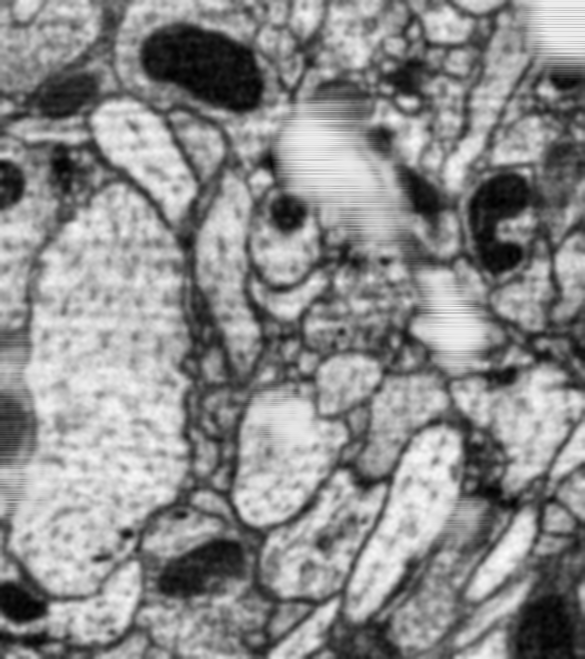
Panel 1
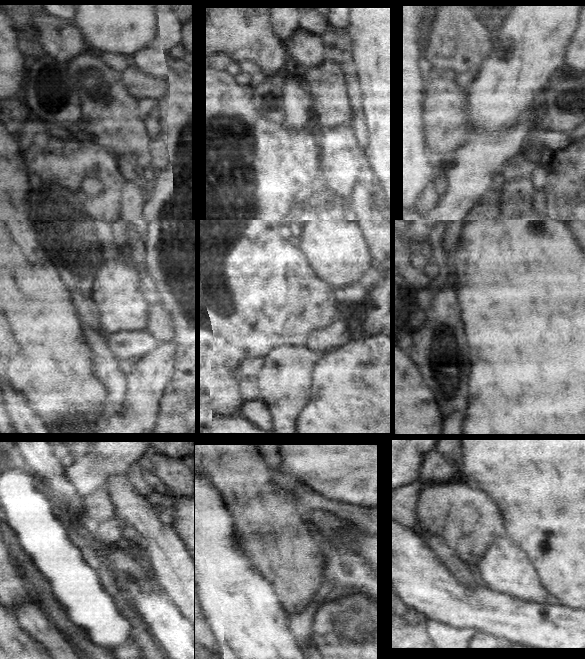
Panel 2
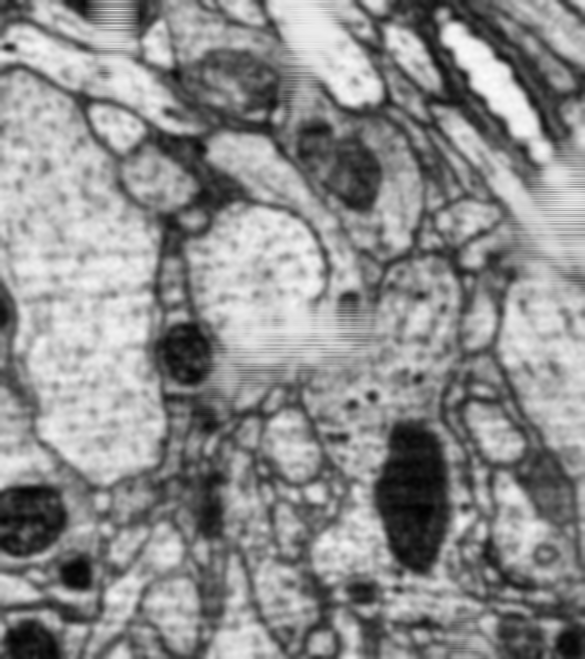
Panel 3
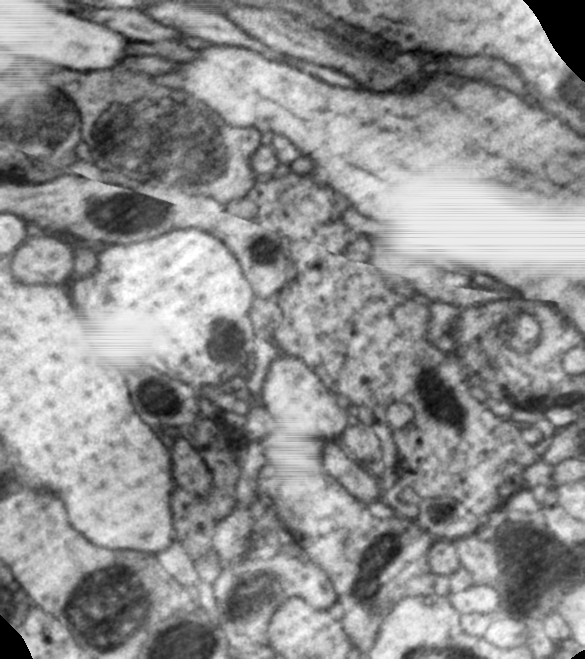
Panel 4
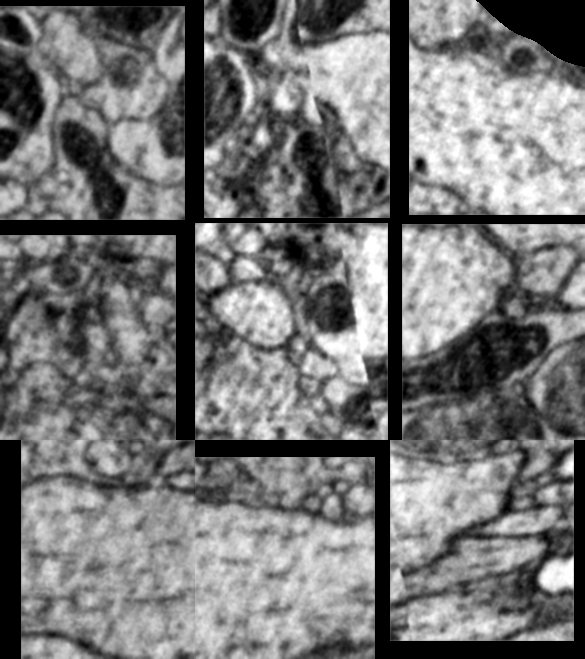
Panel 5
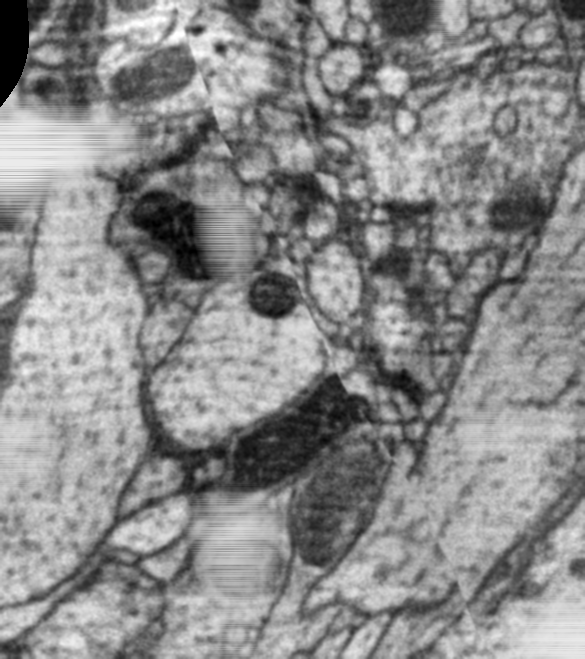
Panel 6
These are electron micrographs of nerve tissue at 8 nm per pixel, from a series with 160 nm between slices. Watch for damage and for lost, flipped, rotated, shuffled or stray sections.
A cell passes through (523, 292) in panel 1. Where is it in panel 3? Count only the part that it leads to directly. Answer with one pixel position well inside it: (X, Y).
(500, 442)

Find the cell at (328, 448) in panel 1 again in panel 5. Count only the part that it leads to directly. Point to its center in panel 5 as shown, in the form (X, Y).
(379, 290)

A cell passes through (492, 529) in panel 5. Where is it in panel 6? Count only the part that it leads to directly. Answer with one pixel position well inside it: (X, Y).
(364, 639)

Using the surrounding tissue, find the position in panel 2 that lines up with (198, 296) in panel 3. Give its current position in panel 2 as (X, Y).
(442, 405)

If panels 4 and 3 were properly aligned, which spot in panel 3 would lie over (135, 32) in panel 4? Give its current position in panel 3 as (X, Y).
(371, 66)

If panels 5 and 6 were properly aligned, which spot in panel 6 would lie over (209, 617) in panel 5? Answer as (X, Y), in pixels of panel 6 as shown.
(584, 381)

